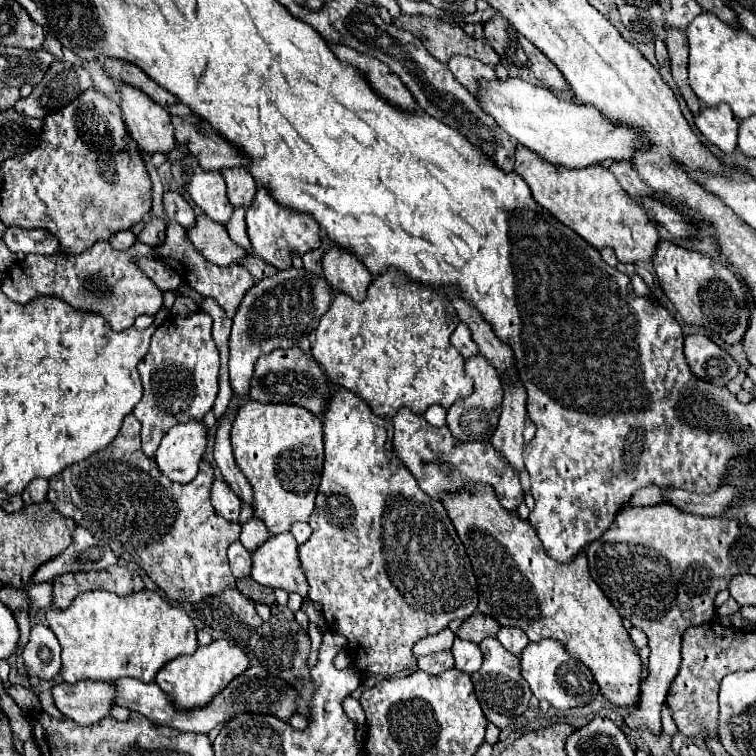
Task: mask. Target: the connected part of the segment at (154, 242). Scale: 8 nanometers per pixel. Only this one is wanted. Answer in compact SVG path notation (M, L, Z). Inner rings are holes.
M148 216L144 220L144 230L140 232L138 240L148 246L158 246L164 240L164 234L166 234L166 220L158 216Z

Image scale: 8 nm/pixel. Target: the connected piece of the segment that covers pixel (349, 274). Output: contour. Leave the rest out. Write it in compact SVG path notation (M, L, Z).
M332 246L322 256L322 268L334 292L346 292L358 302L366 298L366 290L372 282L372 274L362 266L362 262L352 250Z

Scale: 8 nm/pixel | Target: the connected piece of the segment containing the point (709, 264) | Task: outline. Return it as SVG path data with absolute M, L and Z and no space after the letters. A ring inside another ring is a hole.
M668 240L658 244L652 262L664 294L670 298L686 324L710 328L728 344L736 344L744 338L748 328L746 290L726 264Z

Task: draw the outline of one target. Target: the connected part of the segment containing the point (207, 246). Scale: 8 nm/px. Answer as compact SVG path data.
M200 214L196 220L196 226L188 230L188 238L192 240L194 248L210 262L218 266L230 266L230 264L242 264L246 258L246 250L232 242L226 228L210 218L206 214Z

